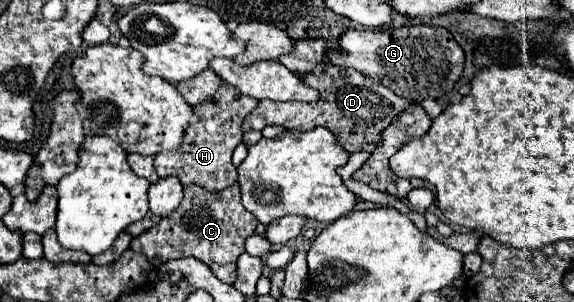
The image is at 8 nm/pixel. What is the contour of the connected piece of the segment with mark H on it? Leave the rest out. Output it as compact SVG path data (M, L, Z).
M232 85L220 87L208 103L194 107L192 123L184 135L184 143L176 151L162 151L154 159L158 177L178 177L184 187L200 185L206 191L224 191L238 181L236 167L232 165L232 151L242 141L240 123L258 105L254 97L240 93Z

